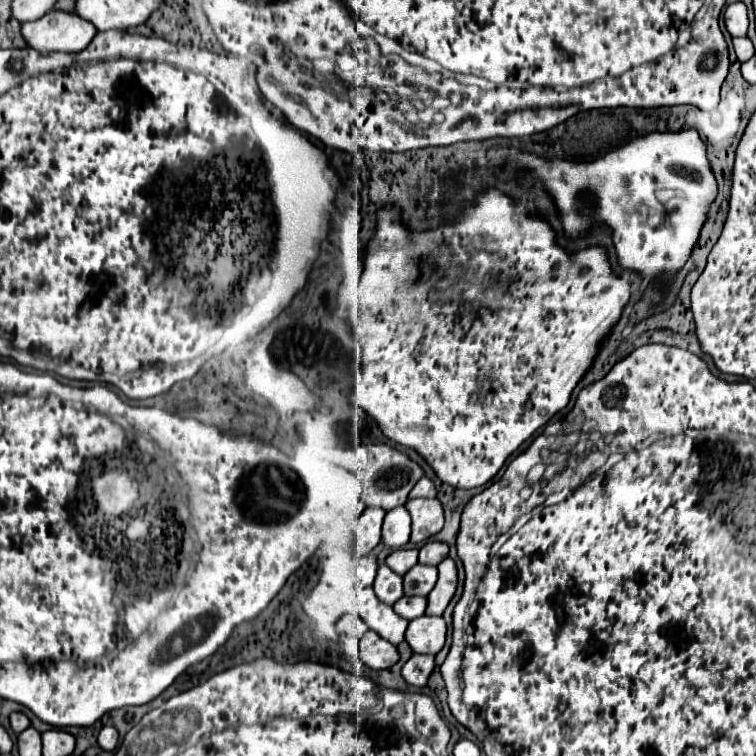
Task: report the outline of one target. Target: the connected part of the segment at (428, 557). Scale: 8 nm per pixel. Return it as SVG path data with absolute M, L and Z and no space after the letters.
M427 542L419 550L419 562L437 566L443 558L447 558L447 554L449 554L449 546L447 544L443 544L443 542Z

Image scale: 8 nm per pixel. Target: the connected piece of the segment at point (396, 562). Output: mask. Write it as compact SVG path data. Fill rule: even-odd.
M399 548L399 550L393 550L385 564L399 576L403 576L407 570L411 570L415 564L417 564L417 548Z

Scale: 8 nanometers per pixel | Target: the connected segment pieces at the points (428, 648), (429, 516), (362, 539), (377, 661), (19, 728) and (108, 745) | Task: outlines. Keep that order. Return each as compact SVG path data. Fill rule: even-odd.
M419 616L409 622L405 640L417 654L437 654L445 646L447 624L439 616Z
M437 498L407 500L405 506L413 518L413 534L409 540L411 544L425 542L443 528L443 506Z
M365 508L357 520L355 528L355 550L359 554L369 554L381 542L381 524L385 512L381 508Z
M367 630L367 634L363 634L363 638L359 642L359 656L361 656L363 664L373 670L391 668L399 660L397 648L371 630Z
M13 712L13 714L11 714L11 730L13 730L15 734L23 732L23 730L29 728L29 726L31 726L31 722L29 722L29 718L27 718L25 714L21 714L21 712Z
M111 724L103 726L101 732L99 732L99 746L101 746L103 750L115 750L117 742L119 742L119 734L117 734L117 730L115 730Z

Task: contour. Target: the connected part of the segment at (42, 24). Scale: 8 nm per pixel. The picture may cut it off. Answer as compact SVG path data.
M51 10L47 16L23 24L21 34L27 46L39 54L73 54L87 48L95 36L93 28L95 26L91 26L91 22L81 22L77 14Z

